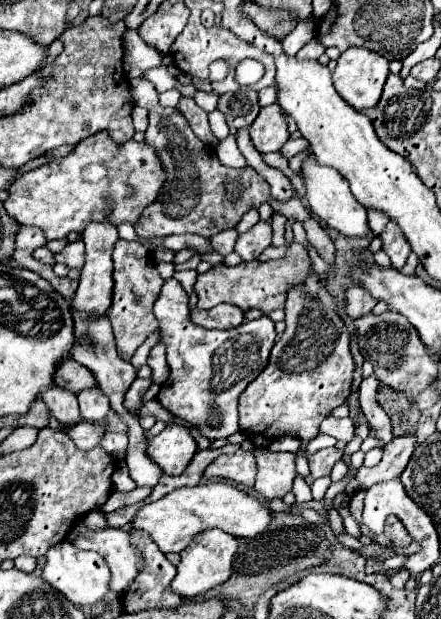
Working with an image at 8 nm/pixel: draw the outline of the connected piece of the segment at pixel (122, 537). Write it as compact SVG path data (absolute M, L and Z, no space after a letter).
M79 524L73 544L79 550L95 550L105 558L107 566L111 568L111 590L119 594L127 590L127 586L143 568L143 554L129 542L129 532L123 532L119 528L91 532Z

